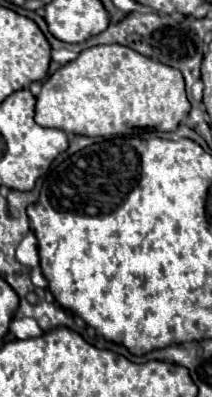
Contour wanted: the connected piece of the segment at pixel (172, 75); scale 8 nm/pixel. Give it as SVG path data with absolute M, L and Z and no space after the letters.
M94 45L84 49L74 61L62 65L44 83L36 97L36 123L42 127L62 129L66 133L86 137L114 137L130 135L134 129L156 129L174 131L182 119L190 113L190 103L184 91L184 77L178 69L162 65L150 57L124 45Z

